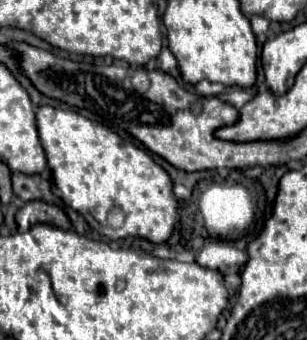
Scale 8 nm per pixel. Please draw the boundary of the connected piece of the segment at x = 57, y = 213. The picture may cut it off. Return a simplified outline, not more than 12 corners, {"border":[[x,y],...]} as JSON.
{"border":[[26,203],[16,213],[18,229],[36,223],[72,227],[60,207]]}

